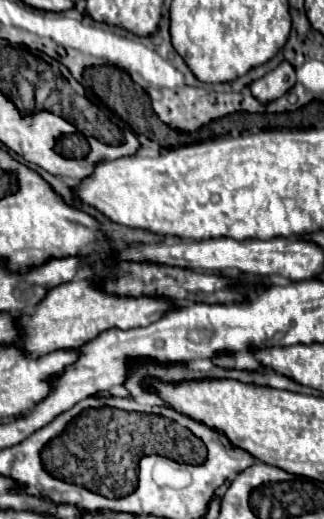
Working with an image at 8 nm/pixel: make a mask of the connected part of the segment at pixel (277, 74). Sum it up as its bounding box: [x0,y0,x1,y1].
[251,61,297,103]

